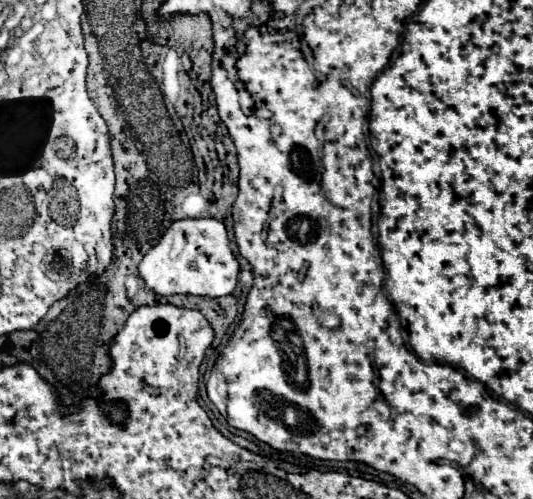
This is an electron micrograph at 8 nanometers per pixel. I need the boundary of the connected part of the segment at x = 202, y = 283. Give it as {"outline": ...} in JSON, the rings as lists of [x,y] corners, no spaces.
{"outline":[[[202,218],[202,220],[176,220],[160,240],[160,246],[151,248],[142,260],[142,278],[158,296],[172,296],[172,294],[198,294],[198,296],[228,296],[238,282],[238,260],[230,250],[230,240],[226,228],[216,218]]]}

